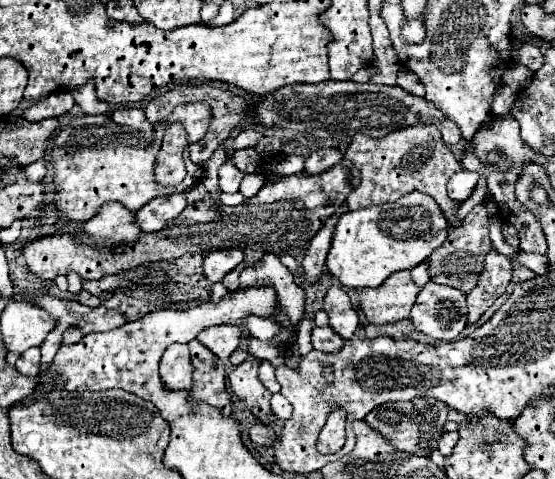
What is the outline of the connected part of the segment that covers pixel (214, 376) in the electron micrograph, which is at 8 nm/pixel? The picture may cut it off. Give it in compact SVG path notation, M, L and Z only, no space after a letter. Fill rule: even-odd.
M189 342L191 362L193 362L193 388L191 398L203 400L223 412L223 416L231 414L231 402L225 390L225 368L223 362L201 342Z

